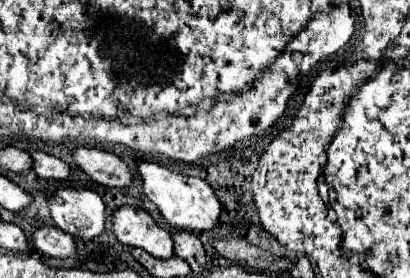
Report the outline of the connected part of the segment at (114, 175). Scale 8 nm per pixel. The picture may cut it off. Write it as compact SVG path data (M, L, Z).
M79 147L79 149L75 149L73 157L75 157L77 165L99 185L123 189L133 183L133 175L131 175L127 163L115 153Z

